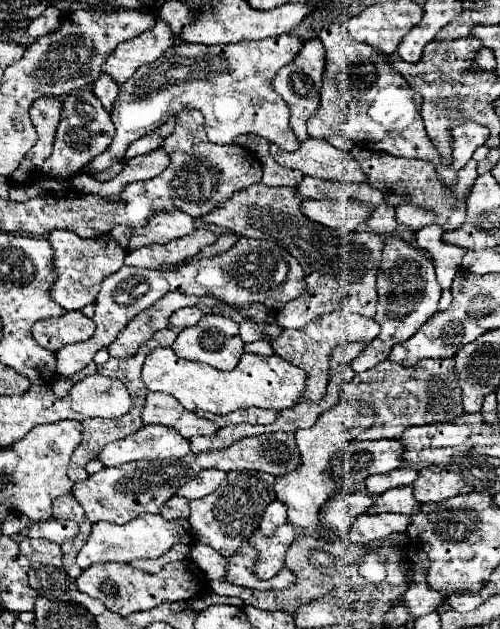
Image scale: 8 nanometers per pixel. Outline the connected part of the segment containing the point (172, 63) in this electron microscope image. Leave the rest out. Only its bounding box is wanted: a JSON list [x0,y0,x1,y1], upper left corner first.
[88,34,304,176]

